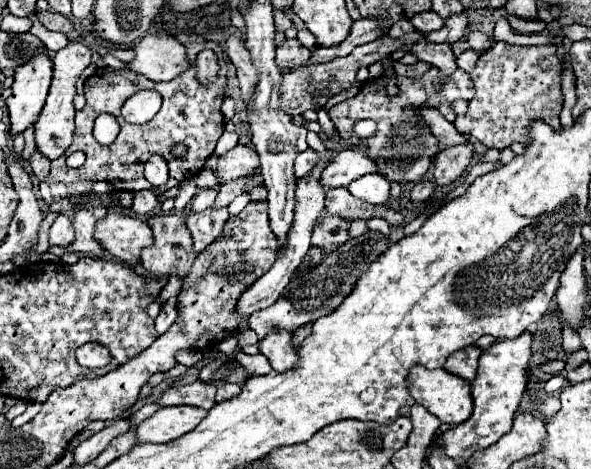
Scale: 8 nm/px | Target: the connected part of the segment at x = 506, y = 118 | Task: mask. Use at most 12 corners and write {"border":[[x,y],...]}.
{"border":[[495,42],[469,76],[461,134],[501,150],[555,130],[557,46]]}

